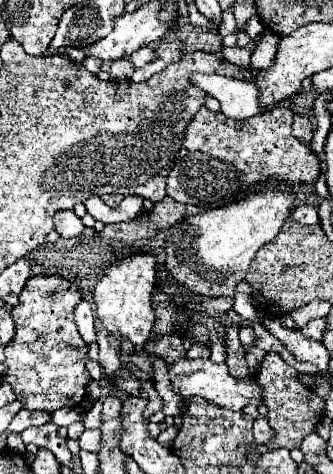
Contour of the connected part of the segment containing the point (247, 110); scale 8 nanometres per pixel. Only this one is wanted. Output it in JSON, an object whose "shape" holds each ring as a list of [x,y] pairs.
{"shape":[[[196,72],[192,74],[192,82],[208,90],[208,94],[222,104],[222,114],[226,118],[244,120],[266,110],[264,106],[258,106],[258,90],[254,90],[254,84],[250,82],[234,80],[218,74],[208,76],[208,74],[196,74]]]}

